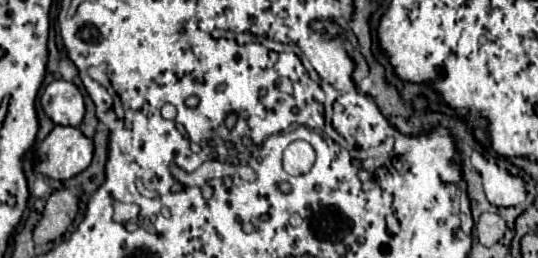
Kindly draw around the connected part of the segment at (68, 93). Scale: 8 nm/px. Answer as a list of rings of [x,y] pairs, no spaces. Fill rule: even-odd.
[[[54,80],[48,84],[40,102],[52,122],[62,126],[80,126],[86,112],[82,92],[76,88],[76,84],[66,80]]]

